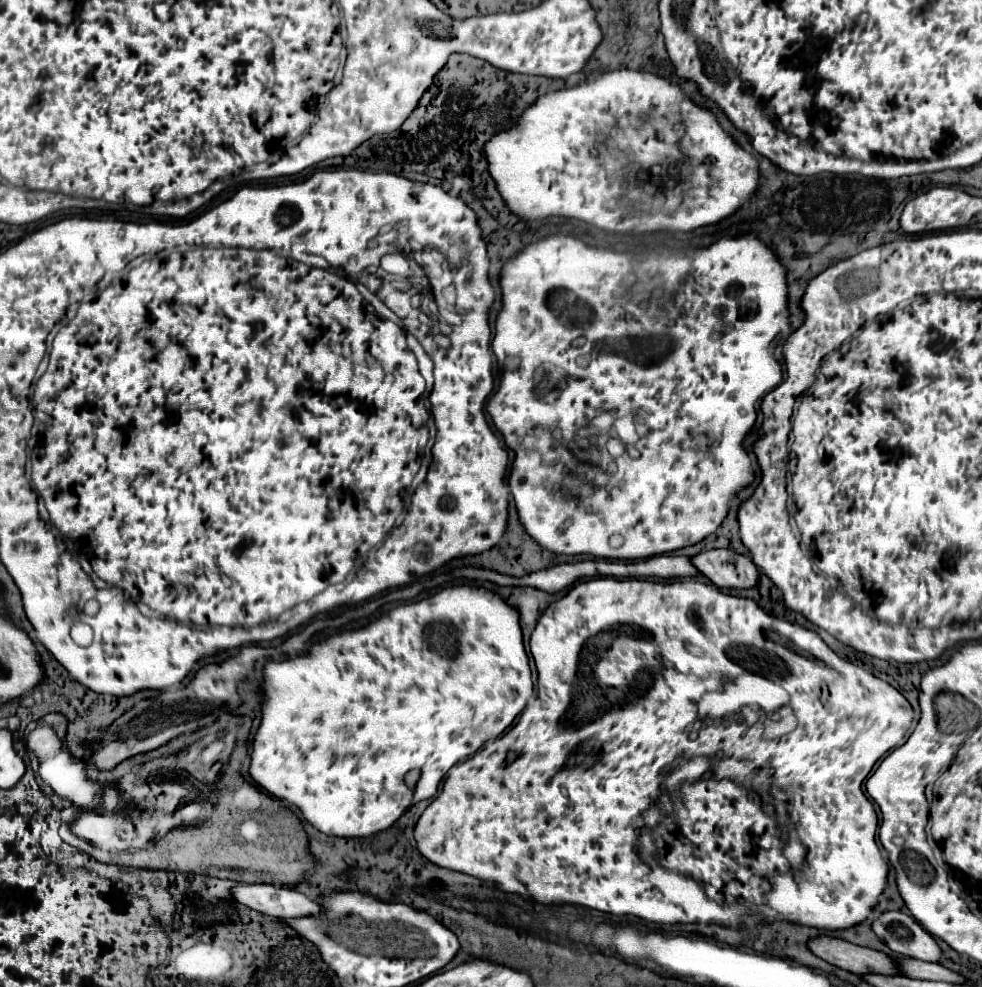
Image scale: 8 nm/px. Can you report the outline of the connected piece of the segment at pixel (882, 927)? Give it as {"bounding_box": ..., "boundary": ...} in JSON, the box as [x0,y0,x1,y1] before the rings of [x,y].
{"bounding_box":[872,911,944,963],"boundary":[[[902,911],[878,913],[872,929],[896,957],[912,957],[928,963],[940,963],[944,959],[936,939],[918,925],[914,917],[904,915]]]}

